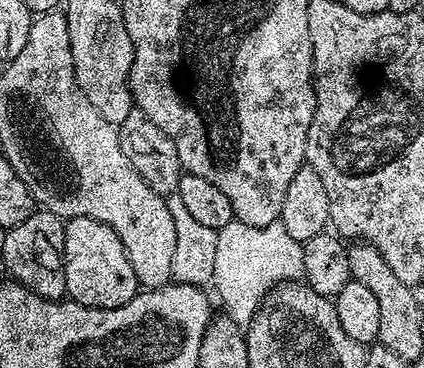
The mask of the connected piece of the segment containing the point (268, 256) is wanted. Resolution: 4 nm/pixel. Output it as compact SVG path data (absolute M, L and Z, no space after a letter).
M234 219L231 223L227 223L227 227L218 229L215 239L215 275L211 285L212 288L217 288L228 316L241 323L252 321L262 304L263 295L290 279L300 278L303 274L301 247L302 242L291 239L291 235L287 235L287 227L283 227L280 221L271 223L267 227L251 227L247 223Z

